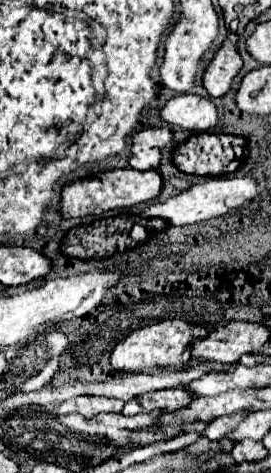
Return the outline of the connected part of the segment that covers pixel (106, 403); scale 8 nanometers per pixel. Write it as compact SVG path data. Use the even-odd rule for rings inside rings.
M75 397L69 401L63 401L57 405L57 413L65 415L65 413L81 413L83 417L91 419L97 413L119 413L123 409L123 401L121 399L113 399L113 397Z

